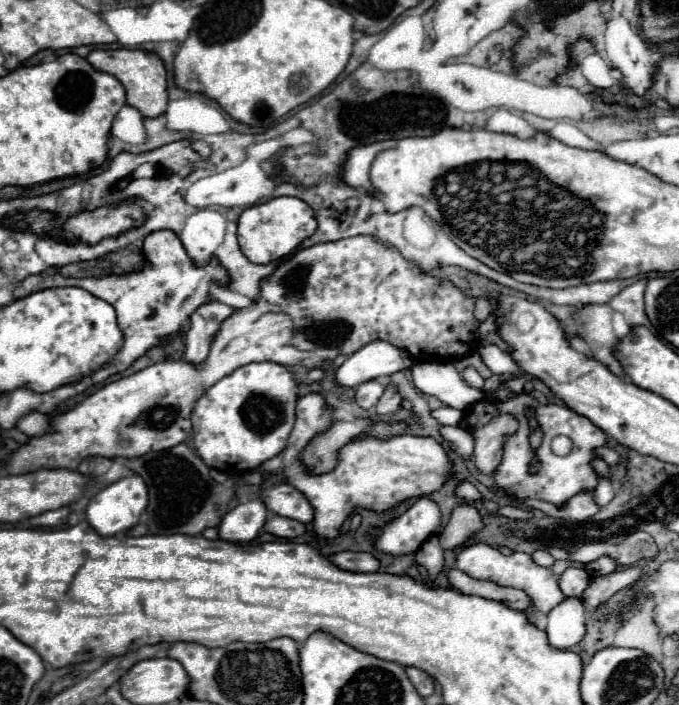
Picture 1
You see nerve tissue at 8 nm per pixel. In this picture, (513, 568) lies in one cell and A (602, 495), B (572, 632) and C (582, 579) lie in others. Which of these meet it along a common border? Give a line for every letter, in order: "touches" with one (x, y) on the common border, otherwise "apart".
A: apart
B: touches (554, 606)
C: touches (560, 588)

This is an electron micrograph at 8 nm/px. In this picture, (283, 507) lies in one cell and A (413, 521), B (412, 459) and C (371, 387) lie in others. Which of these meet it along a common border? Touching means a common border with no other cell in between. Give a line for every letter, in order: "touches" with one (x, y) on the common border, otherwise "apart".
A: apart
B: touches (304, 497)
C: apart

